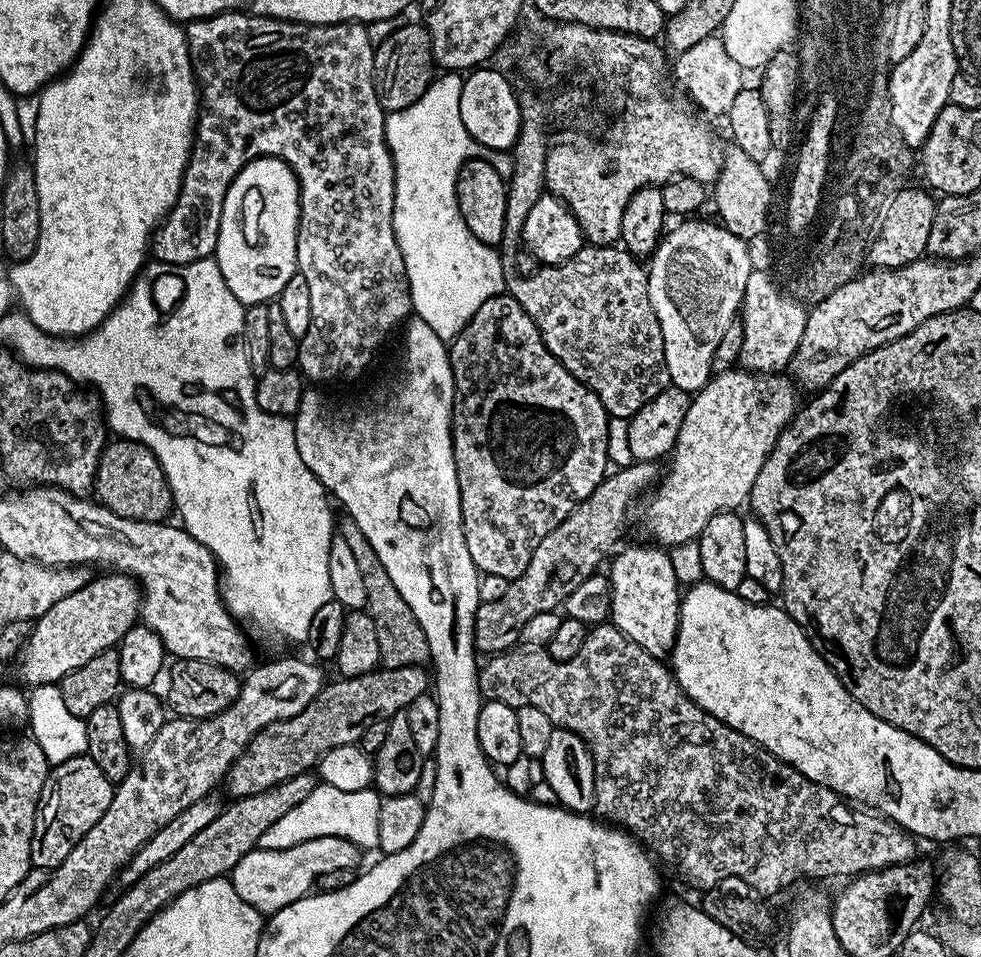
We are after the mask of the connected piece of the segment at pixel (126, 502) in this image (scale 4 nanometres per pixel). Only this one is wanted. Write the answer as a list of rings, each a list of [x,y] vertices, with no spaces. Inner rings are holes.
[[[116,438],[113,441],[113,444],[112,441],[105,443],[100,454],[94,485],[95,499],[125,520],[155,524],[167,521],[171,517],[168,515],[173,515],[174,501],[168,479],[156,455],[136,440]]]

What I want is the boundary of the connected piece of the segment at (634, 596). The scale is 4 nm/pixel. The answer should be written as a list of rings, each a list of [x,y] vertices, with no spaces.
[[[660,546],[651,547],[628,548],[615,553],[612,572],[607,573],[612,593],[610,623],[622,630],[630,642],[638,642],[646,654],[668,658],[672,655],[680,625],[682,585],[674,578],[674,566],[670,566],[668,552]]]

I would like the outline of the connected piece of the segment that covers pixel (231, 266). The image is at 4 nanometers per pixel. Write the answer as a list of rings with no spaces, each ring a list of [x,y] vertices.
[[[260,156],[234,178],[222,206],[214,259],[222,270],[222,278],[226,278],[226,286],[230,286],[230,294],[234,294],[240,304],[247,306],[275,301],[282,286],[286,286],[286,282],[290,282],[290,278],[297,275],[296,243],[301,219],[300,183],[285,160],[278,156]]]

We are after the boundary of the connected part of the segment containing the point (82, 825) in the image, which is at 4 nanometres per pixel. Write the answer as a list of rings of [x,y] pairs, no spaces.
[[[75,756],[66,762],[55,765],[49,771],[42,786],[40,800],[36,804],[34,834],[30,838],[30,862],[33,868],[57,868],[78,846],[78,842],[106,814],[114,791],[113,781],[104,777],[98,770],[98,762],[87,756]]]

